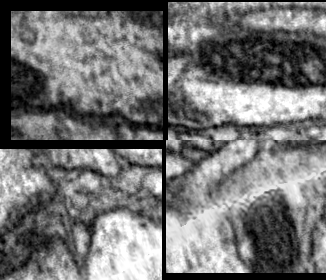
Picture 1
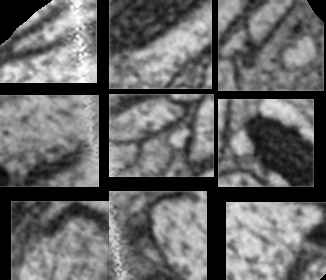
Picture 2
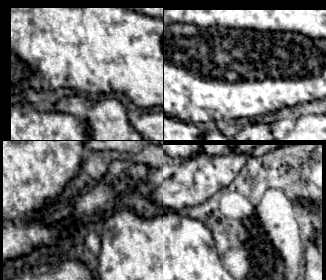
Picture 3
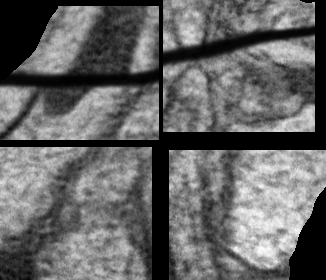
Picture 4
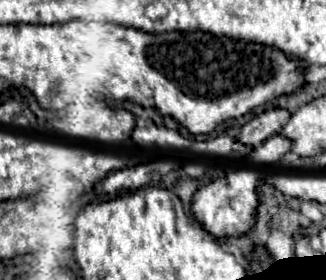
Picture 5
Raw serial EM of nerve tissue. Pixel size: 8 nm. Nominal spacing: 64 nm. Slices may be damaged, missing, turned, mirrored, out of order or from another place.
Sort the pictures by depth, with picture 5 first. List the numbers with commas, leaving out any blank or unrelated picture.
5, 4, 3, 2, 1

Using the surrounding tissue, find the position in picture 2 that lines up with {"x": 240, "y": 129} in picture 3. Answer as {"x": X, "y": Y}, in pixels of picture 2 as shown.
{"x": 203, "y": 64}

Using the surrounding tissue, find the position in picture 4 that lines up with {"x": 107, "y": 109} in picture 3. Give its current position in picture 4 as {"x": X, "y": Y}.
{"x": 81, "y": 191}

